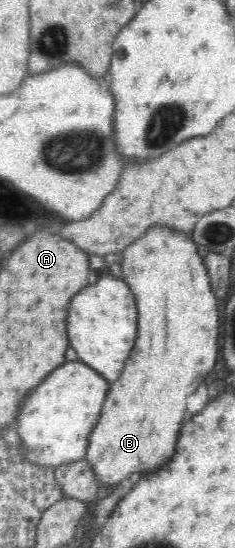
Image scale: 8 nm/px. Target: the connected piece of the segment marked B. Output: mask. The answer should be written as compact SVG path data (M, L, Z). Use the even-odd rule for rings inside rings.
M156 223L120 253L120 265L121 278L129 285L137 302L138 333L121 376L110 386L84 455L97 479L101 480L101 486L113 487L131 474L153 472L171 458L187 398L201 386L219 354L218 297L211 288L204 259L197 253L197 243L189 233Z

